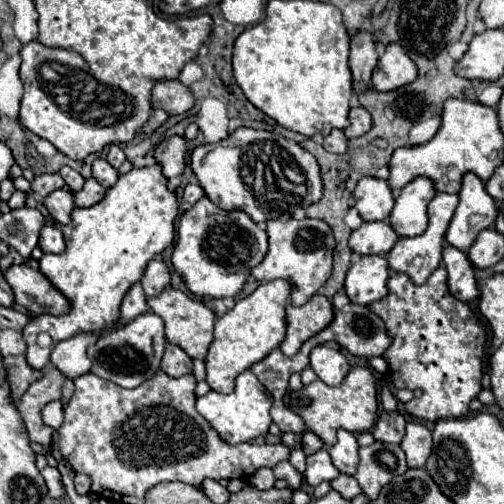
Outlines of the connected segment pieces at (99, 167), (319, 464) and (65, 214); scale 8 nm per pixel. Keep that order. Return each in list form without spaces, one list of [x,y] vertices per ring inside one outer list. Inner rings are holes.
[[[95,159],[95,161],[93,161],[93,177],[95,177],[105,189],[109,189],[109,187],[113,187],[115,181],[119,179],[119,173],[117,173],[117,169],[111,167],[105,159]]]
[[[321,449],[321,451],[307,457],[305,479],[307,479],[309,485],[317,487],[321,481],[333,481],[337,475],[339,475],[339,471],[335,469],[327,449]]]
[[[57,189],[55,193],[47,195],[43,199],[43,203],[57,223],[67,225],[71,221],[71,211],[73,211],[73,193],[71,191]]]

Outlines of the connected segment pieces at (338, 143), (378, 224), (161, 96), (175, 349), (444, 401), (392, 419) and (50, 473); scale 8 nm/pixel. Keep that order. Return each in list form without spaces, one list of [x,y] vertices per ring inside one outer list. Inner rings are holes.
[[[333,129],[333,131],[325,137],[323,147],[325,147],[327,151],[331,151],[331,153],[345,153],[345,151],[347,151],[347,143],[349,143],[349,139],[345,137],[345,133],[343,133],[341,129]]]
[[[367,221],[349,237],[349,247],[359,255],[385,255],[399,235],[387,221]]]
[[[171,79],[171,81],[157,81],[151,93],[151,103],[153,107],[161,107],[165,109],[169,115],[177,115],[177,113],[185,113],[193,107],[195,97],[189,91],[187,85],[183,85],[179,79]]]
[[[167,343],[165,355],[161,359],[161,369],[171,377],[181,377],[193,371],[193,359],[179,345]]]
[[[443,265],[437,267],[423,285],[415,285],[405,273],[393,273],[387,287],[389,295],[371,303],[369,309],[385,321],[393,335],[393,343],[389,351],[385,351],[393,385],[397,389],[407,387],[423,391],[419,399],[409,403],[411,415],[427,421],[465,417],[469,413],[469,403],[481,391],[483,353],[487,343],[485,325],[465,301],[449,293],[447,269]]]
[[[385,411],[379,415],[375,429],[371,433],[375,435],[377,441],[401,443],[405,437],[405,417],[399,411],[393,411],[393,413]]]
[[[45,467],[43,471],[41,471],[41,475],[43,475],[43,479],[45,479],[45,483],[47,483],[47,489],[49,489],[49,495],[51,497],[63,497],[65,495],[65,489],[63,489],[63,481],[61,481],[61,473],[59,473],[59,469],[57,467]]]

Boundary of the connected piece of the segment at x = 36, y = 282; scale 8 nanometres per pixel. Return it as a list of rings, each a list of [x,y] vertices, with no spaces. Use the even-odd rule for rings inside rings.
[[[13,265],[5,271],[5,281],[11,285],[15,301],[31,311],[31,315],[63,315],[71,309],[69,299],[41,273],[29,265]]]

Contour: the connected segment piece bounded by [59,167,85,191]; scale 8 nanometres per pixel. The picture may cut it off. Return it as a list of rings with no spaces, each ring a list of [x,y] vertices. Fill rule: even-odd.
[[[61,167],[59,173],[61,173],[61,177],[65,179],[65,183],[67,183],[73,191],[79,191],[79,189],[83,187],[83,183],[85,183],[85,179],[83,179],[77,171],[73,171],[71,167]]]

